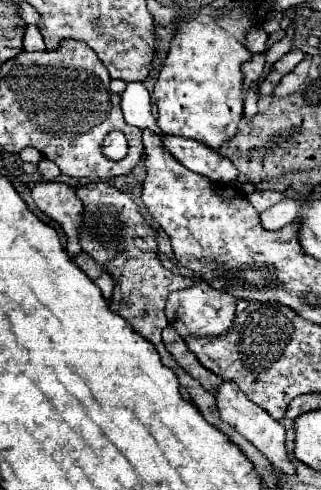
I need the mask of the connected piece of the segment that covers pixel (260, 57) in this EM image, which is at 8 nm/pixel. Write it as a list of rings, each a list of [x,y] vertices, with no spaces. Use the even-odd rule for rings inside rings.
[[[256,52],[256,54],[252,54],[252,58],[248,62],[242,64],[242,74],[244,74],[243,97],[247,95],[251,84],[254,84],[262,76],[264,62],[266,62],[266,54],[264,52]]]

